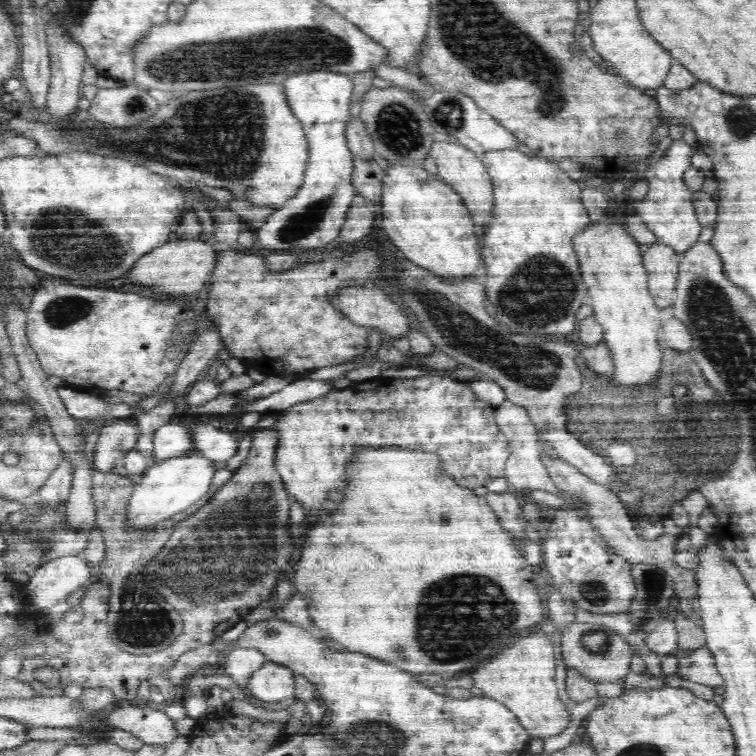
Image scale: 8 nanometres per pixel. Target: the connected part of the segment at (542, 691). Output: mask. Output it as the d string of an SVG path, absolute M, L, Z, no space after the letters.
M538 625L528 628L528 634L520 634L510 646L502 648L496 656L492 656L488 664L475 666L468 672L474 680L473 686L506 706L531 736L544 740L567 728L568 711L556 688L556 652L552 635Z

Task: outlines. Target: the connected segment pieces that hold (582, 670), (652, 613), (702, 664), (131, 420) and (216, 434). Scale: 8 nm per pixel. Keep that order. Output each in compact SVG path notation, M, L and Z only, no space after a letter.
M573 620L560 630L560 635L560 654L567 672L576 672L578 676L591 681L624 679L629 673L630 658L637 655L625 637L611 627Z
M630 563L630 577L634 585L634 595L628 604L630 633L639 632L648 636L664 619L672 620L676 607L675 580L663 568L650 563Z
M707 646L704 648L699 648L696 652L692 652L692 654L689 654L687 657L682 657L682 653L678 650L675 654L679 655L678 673L681 676L691 681L711 687L722 686L725 684L723 675L720 674L720 671L718 670L714 653Z
M136 405L130 406L130 414L124 418L114 418L112 422L106 423L99 431L98 440L93 454L95 469L108 473L114 463L120 461L122 456L133 449L140 434L137 414L143 413L142 408Z
M200 420L196 425L198 425L197 452L200 457L211 462L220 462L230 460L240 452L240 443L234 438L234 434Z

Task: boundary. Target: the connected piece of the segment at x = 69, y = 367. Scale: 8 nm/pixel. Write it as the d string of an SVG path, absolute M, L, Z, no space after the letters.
M45 280L40 287L33 289L32 301L30 308L27 311L27 324L26 324L26 336L27 341L30 343L31 349L36 353L38 362L44 372L47 375L58 376L68 387L72 387L74 390L81 390L90 392L91 390L98 388L104 391L116 389L130 393L144 393L154 391L164 380L165 377L172 372L176 372L179 363L183 356L178 355L176 351L168 351L166 349L166 338L170 336L170 331L179 322L179 319L185 318L185 306L174 304L172 299L170 300L158 300L152 299L152 297L142 296L138 292L132 292L125 294L124 292L116 290L106 290L106 288L96 288L96 286L90 286L85 288L84 286L74 286L74 284L62 284L58 280Z

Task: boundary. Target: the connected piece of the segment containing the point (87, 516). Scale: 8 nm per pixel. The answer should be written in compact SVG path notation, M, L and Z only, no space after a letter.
M80 457L75 464L74 484L69 498L66 500L67 522L74 528L83 528L87 531L95 522L94 503L90 499L90 476L85 457Z

